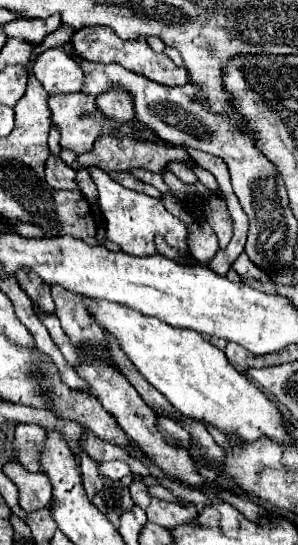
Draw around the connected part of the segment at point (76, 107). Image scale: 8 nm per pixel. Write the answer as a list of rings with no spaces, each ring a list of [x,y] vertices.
[[[76,92],[76,94],[68,94],[68,96],[50,96],[48,98],[48,108],[50,108],[50,114],[52,114],[52,124],[58,128],[60,132],[60,146],[64,150],[70,150],[74,154],[84,154],[92,148],[96,136],[102,136],[102,134],[116,134],[116,136],[130,136],[134,140],[142,140],[134,128],[132,128],[132,122],[116,128],[114,124],[110,124],[108,120],[104,120],[104,116],[100,116],[96,104],[94,104],[94,96],[88,96],[84,92]]]

